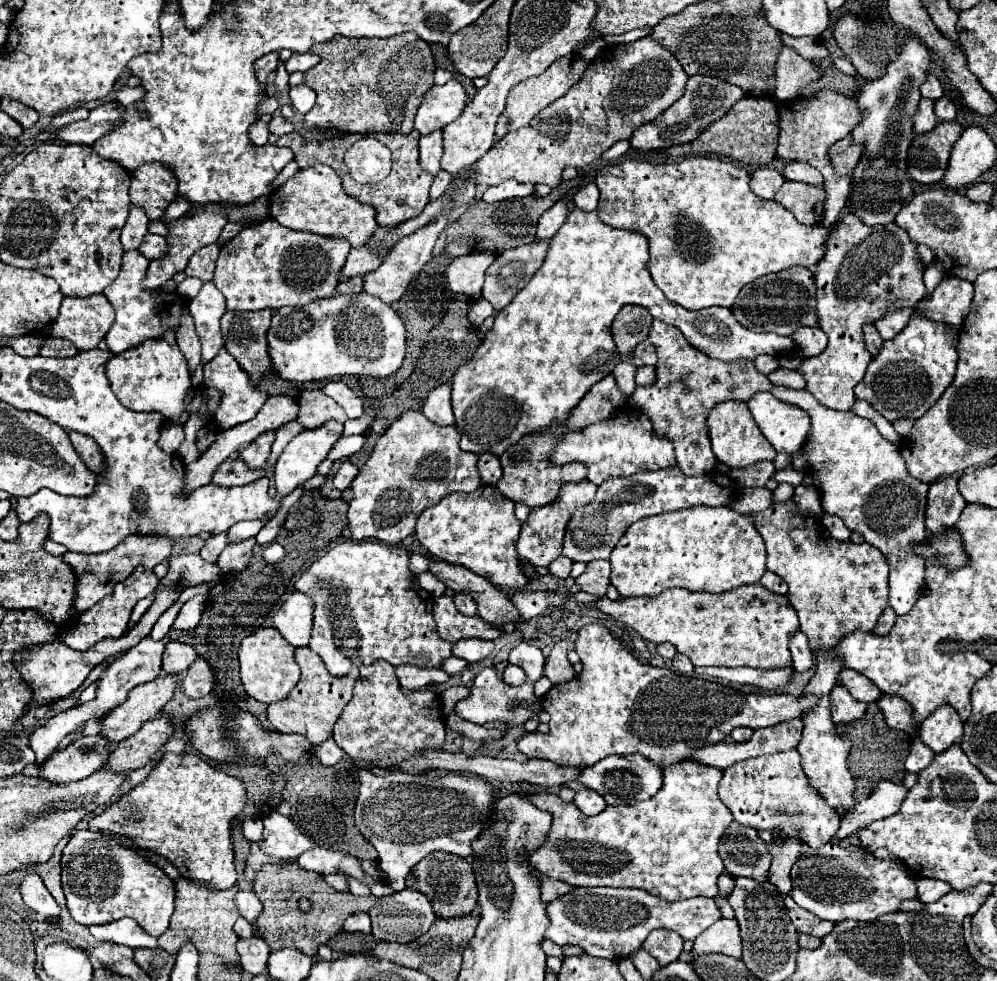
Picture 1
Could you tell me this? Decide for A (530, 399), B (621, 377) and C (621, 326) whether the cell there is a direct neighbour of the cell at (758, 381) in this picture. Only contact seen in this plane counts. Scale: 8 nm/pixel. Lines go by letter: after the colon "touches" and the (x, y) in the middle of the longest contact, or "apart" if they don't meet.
A: touches (698, 348)
B: touches (631, 396)
C: touches (650, 329)

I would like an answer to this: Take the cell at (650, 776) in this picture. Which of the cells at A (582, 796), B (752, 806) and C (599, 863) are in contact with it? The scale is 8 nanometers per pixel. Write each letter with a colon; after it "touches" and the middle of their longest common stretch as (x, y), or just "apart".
A: touches (598, 794)
B: apart
C: touches (641, 800)

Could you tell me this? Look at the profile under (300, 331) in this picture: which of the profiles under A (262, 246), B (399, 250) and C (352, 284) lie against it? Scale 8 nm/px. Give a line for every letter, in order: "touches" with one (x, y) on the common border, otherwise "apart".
A: touches (304, 305)
B: touches (377, 297)
C: touches (349, 293)

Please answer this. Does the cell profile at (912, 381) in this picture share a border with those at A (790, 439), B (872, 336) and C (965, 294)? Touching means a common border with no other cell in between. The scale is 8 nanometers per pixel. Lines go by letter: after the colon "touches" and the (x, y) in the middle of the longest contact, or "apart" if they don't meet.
A: apart
B: touches (879, 350)
C: touches (937, 320)

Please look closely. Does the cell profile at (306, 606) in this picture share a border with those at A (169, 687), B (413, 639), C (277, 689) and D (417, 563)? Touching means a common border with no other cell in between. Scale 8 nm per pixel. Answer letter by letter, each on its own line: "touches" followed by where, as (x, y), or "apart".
A: apart
B: touches (312, 611)
C: touches (283, 636)
D: apart

